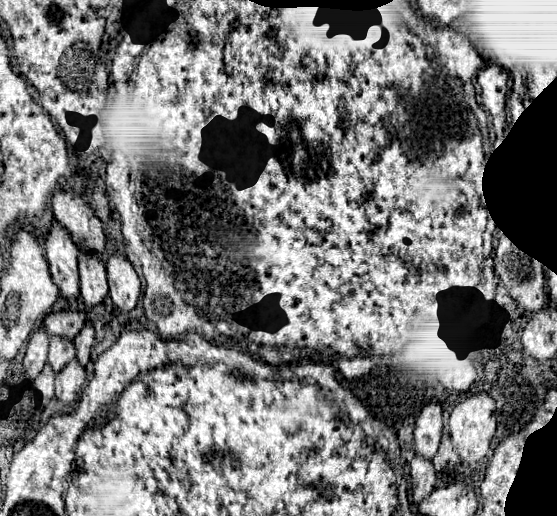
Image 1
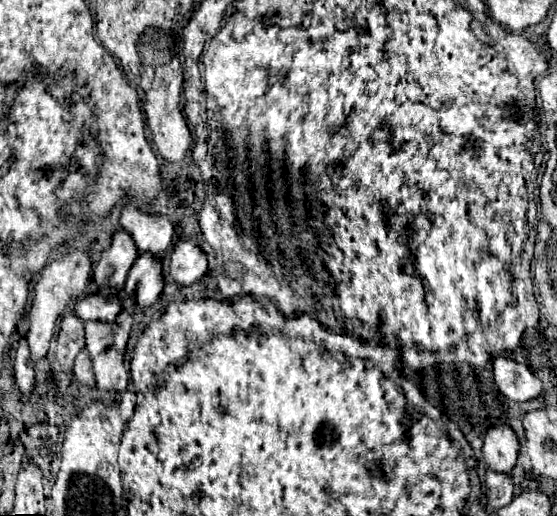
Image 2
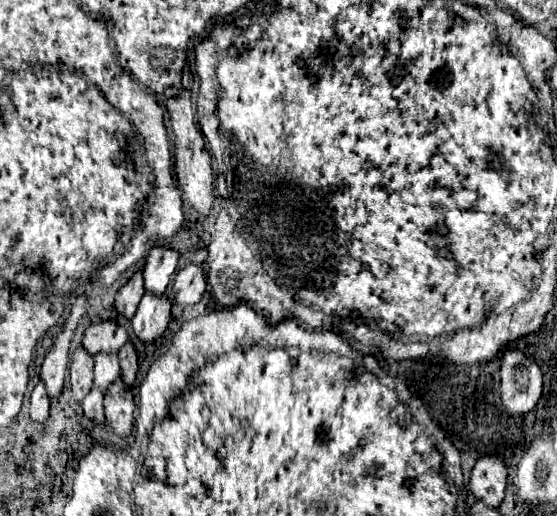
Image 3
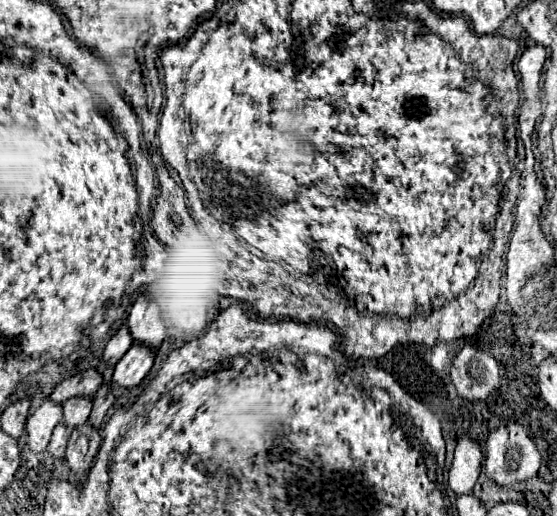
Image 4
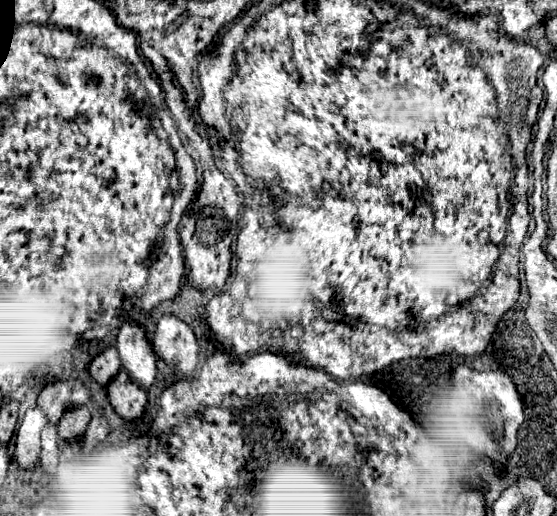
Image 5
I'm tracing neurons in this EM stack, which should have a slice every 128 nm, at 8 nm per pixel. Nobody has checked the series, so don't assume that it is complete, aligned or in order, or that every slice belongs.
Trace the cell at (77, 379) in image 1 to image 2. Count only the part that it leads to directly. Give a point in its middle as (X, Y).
(110, 369)

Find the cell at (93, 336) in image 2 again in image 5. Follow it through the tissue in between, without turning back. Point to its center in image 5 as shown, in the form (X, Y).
(74, 425)

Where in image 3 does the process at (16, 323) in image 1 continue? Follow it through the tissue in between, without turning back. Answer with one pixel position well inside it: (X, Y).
(53, 371)

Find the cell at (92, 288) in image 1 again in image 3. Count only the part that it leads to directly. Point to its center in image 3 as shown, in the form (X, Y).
(154, 314)

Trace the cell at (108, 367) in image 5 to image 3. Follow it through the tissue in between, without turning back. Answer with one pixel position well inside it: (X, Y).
(128, 298)

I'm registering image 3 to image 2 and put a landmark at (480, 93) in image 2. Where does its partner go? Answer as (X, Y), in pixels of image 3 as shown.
(499, 95)

